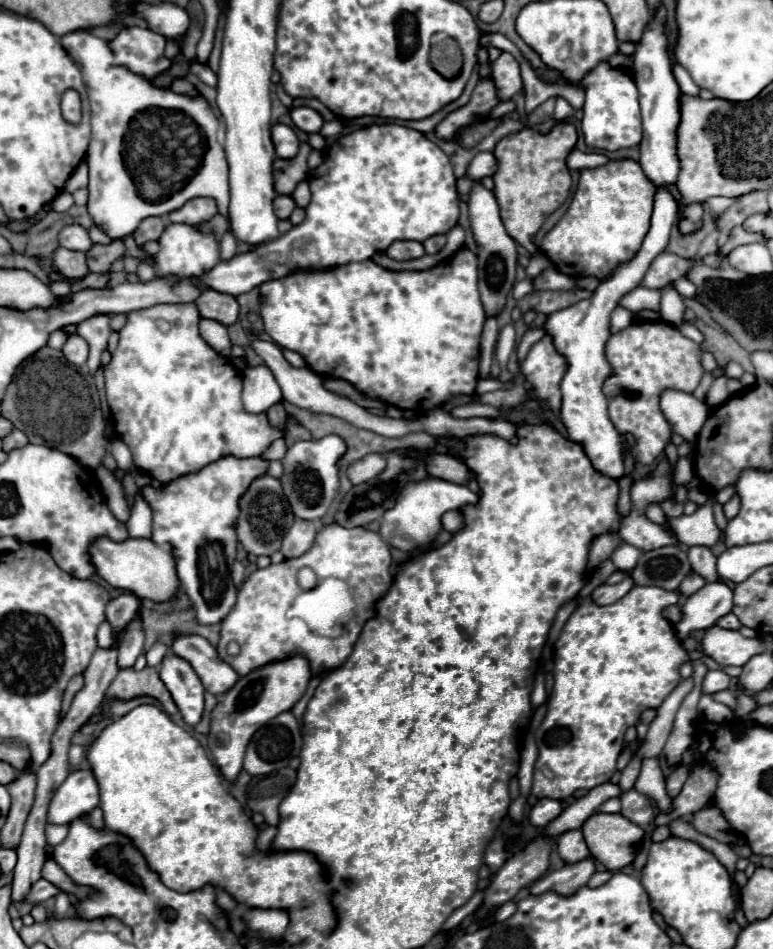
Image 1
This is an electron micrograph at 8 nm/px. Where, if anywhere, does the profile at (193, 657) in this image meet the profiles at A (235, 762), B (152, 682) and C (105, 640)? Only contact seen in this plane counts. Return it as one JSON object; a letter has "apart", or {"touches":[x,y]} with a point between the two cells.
{"A":{"touches":[231,687]},"B":"apart","C":"apart"}

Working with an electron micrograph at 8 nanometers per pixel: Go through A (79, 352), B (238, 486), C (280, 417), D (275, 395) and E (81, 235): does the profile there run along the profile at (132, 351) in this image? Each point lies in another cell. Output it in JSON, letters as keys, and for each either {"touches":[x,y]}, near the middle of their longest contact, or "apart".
{"A":"apart","B":{"touches":[208,464]},"C":{"touches":[268,422]},"D":{"touches":[240,400]},"E":"apart"}

